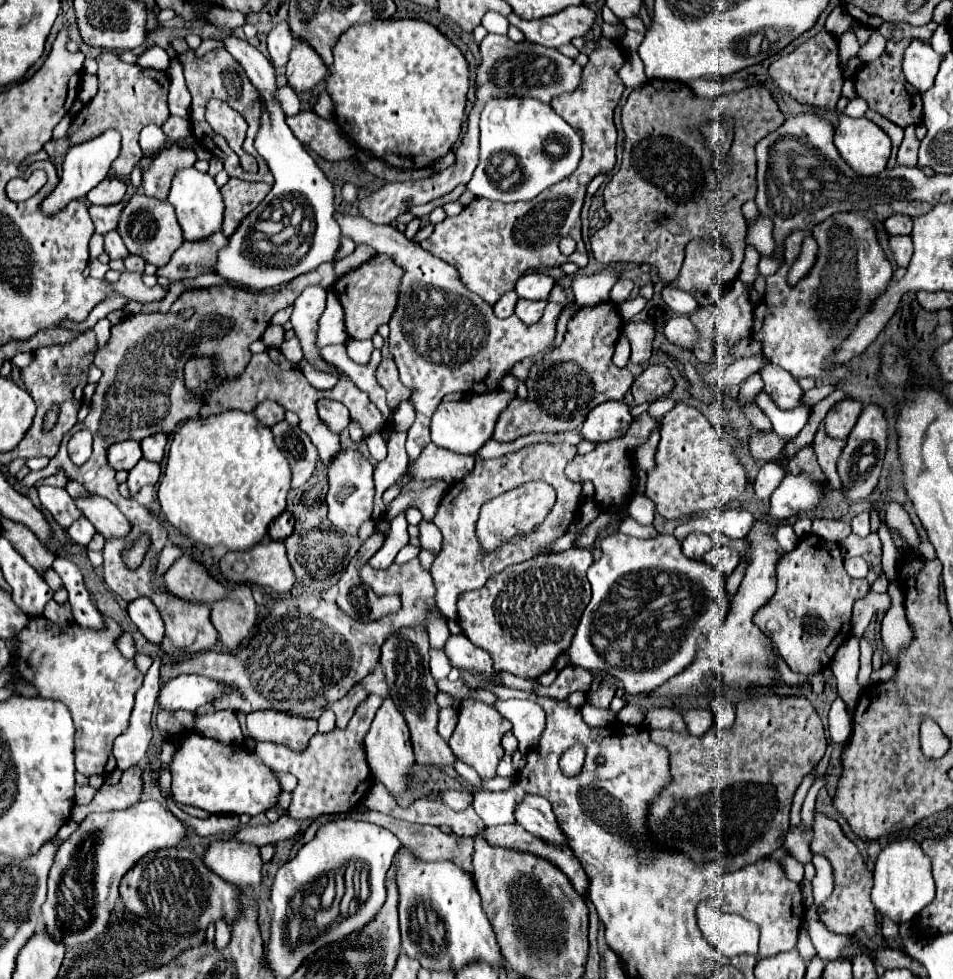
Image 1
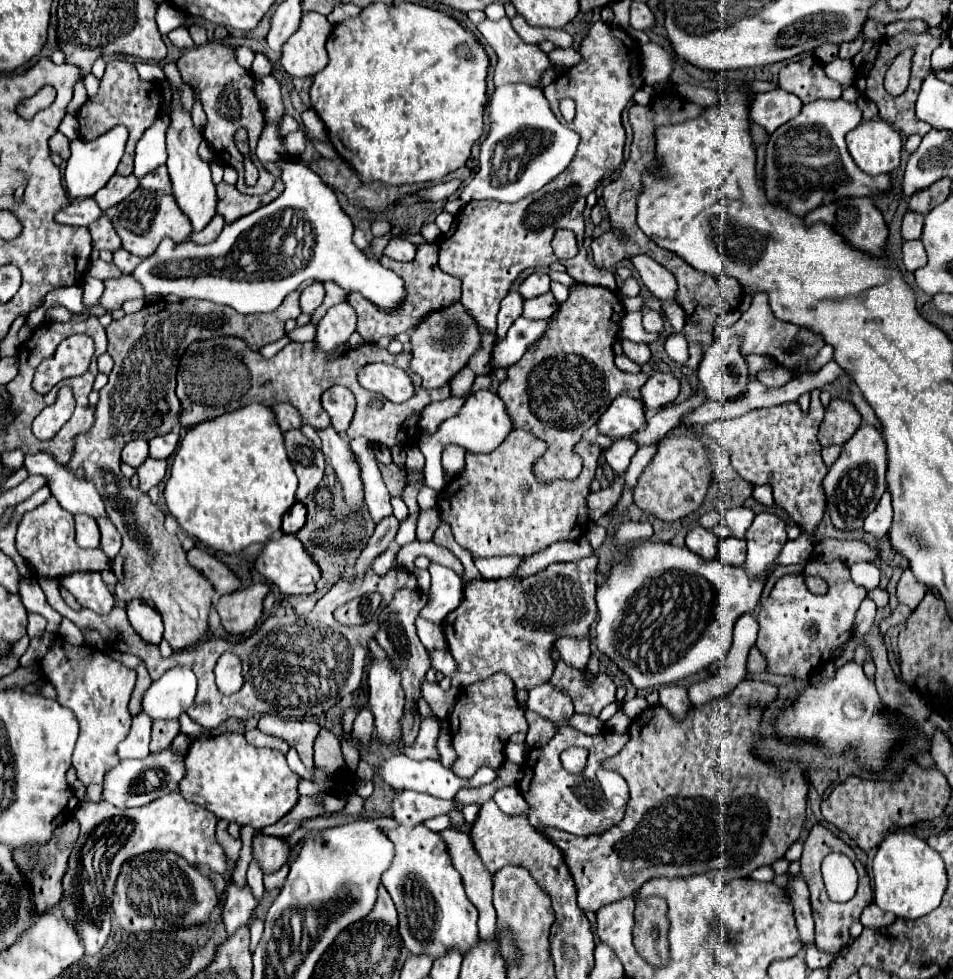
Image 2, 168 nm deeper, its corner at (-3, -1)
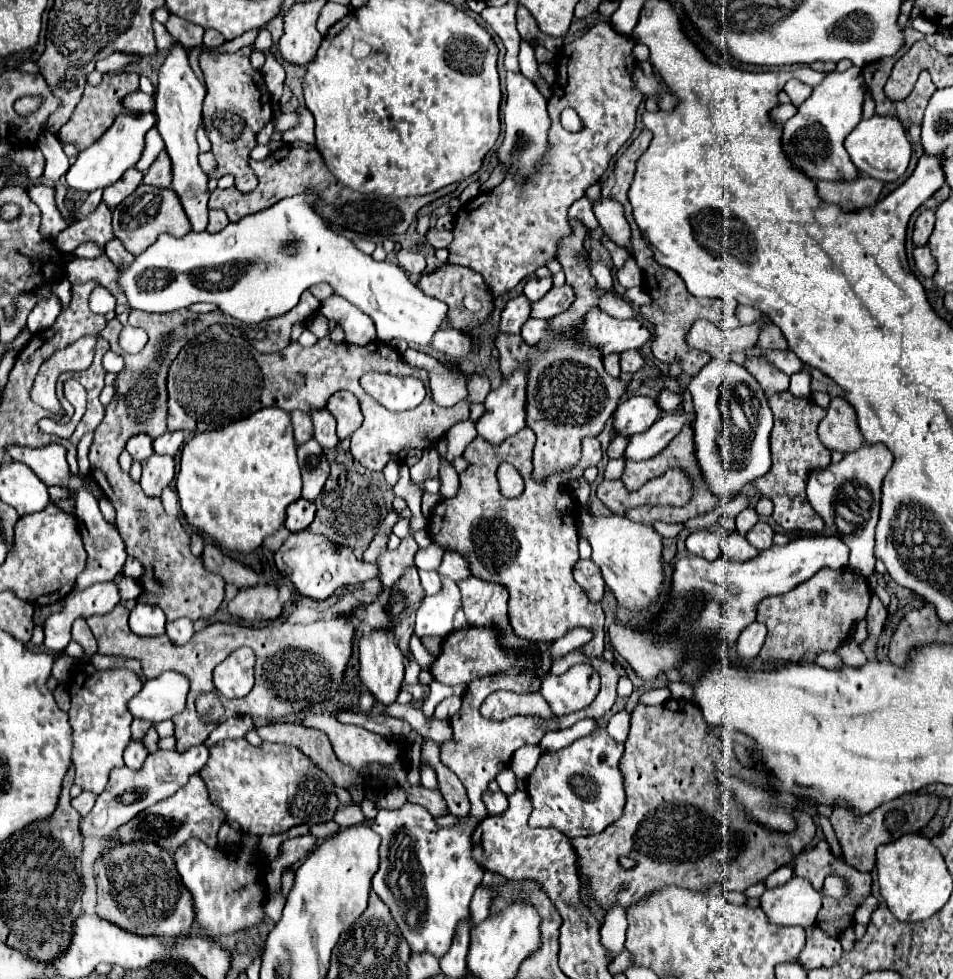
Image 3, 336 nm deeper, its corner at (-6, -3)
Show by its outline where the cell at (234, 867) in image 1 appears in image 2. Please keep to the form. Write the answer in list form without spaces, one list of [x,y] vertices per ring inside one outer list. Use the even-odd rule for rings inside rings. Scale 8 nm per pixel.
[[[257,832],[253,836],[253,860],[261,866],[263,874],[277,872],[289,858],[289,846],[285,844],[283,838],[275,836],[265,836]]]

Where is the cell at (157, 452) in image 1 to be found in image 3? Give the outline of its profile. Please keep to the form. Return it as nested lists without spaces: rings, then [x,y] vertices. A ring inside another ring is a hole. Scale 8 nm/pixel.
[[[166,432],[162,436],[158,436],[154,440],[154,452],[156,454],[168,454],[168,456],[176,456],[178,450],[184,444],[184,432]]]

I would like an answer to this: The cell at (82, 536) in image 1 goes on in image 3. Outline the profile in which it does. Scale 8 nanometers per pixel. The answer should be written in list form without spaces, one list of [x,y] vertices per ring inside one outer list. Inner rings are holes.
[[[86,486],[78,488],[78,492],[76,492],[76,520],[78,520],[78,530],[82,534],[82,540],[86,546],[86,552],[88,552],[88,562],[84,566],[84,572],[78,576],[74,590],[84,590],[96,582],[114,580],[114,576],[122,572],[124,562],[128,558],[126,546],[122,544],[122,538],[120,538],[116,526],[106,522],[104,516],[100,514],[98,500]]]

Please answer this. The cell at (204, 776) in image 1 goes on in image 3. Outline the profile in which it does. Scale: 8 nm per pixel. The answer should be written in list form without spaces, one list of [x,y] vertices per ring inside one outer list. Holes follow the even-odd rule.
[[[244,738],[222,740],[210,748],[210,758],[200,776],[208,786],[210,800],[226,812],[228,820],[238,822],[242,832],[252,836],[282,834],[300,824],[330,822],[340,806],[332,778],[298,748],[286,744],[252,746]]]

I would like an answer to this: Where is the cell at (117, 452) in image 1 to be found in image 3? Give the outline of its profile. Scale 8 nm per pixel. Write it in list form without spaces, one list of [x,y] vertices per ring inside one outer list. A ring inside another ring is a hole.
[[[136,434],[136,436],[132,436],[132,438],[128,440],[126,450],[132,454],[134,460],[142,462],[142,460],[146,460],[148,456],[152,456],[152,452],[154,452],[154,450],[152,450],[152,438],[150,438],[148,434]]]

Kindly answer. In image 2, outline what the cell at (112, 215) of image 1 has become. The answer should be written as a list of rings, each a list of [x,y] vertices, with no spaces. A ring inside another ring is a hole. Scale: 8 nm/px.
[[[85,198],[85,200],[77,200],[71,202],[69,206],[61,208],[55,214],[55,220],[61,224],[75,224],[75,226],[89,226],[95,220],[99,220],[99,216],[103,216],[105,212],[95,204],[93,198]]]

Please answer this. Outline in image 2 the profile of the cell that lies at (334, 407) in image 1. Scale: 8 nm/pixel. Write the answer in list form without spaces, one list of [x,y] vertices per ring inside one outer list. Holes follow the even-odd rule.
[[[333,386],[331,390],[323,392],[321,404],[331,416],[333,428],[337,432],[345,432],[355,412],[355,396],[345,386]]]

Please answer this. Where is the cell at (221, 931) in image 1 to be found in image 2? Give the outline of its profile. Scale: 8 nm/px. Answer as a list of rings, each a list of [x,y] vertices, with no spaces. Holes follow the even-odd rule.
[[[231,884],[229,892],[227,892],[225,912],[223,912],[223,924],[225,924],[227,936],[231,936],[237,928],[247,926],[255,908],[257,908],[257,900],[253,898],[249,886],[239,888],[239,886]]]

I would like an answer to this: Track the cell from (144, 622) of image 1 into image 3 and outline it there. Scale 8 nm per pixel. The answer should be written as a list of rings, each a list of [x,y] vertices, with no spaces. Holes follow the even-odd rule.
[[[136,604],[130,612],[130,628],[138,636],[160,636],[166,630],[166,616],[158,606]]]

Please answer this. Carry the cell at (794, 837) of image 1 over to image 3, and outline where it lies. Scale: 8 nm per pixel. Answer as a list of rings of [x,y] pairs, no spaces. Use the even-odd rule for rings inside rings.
[[[792,878],[786,884],[766,890],[760,906],[770,922],[780,926],[814,926],[820,910],[820,894],[804,878]]]

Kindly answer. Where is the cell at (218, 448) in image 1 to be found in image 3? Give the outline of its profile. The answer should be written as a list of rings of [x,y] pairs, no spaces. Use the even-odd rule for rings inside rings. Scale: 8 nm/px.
[[[262,408],[252,416],[224,426],[222,430],[196,434],[182,448],[180,472],[176,476],[176,492],[186,520],[218,540],[230,552],[254,552],[262,540],[284,524],[286,508],[300,498],[302,474],[296,458],[298,444],[294,442],[290,414],[282,408]]]

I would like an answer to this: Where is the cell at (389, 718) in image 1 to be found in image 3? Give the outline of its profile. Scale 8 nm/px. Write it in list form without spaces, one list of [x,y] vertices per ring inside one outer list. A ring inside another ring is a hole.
[[[372,630],[360,642],[360,678],[362,684],[382,704],[392,704],[404,680],[402,650],[388,630]]]

